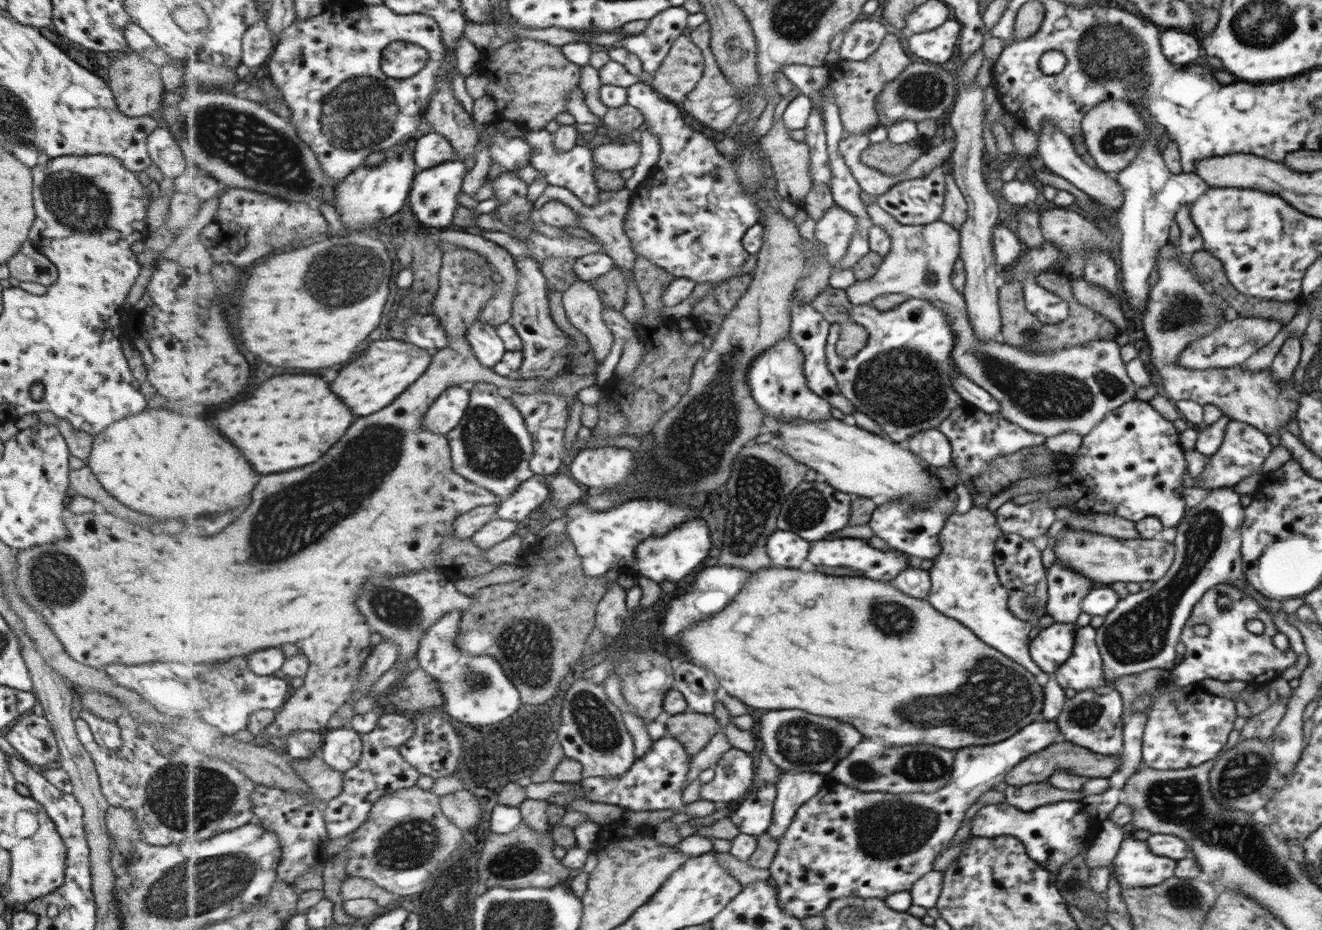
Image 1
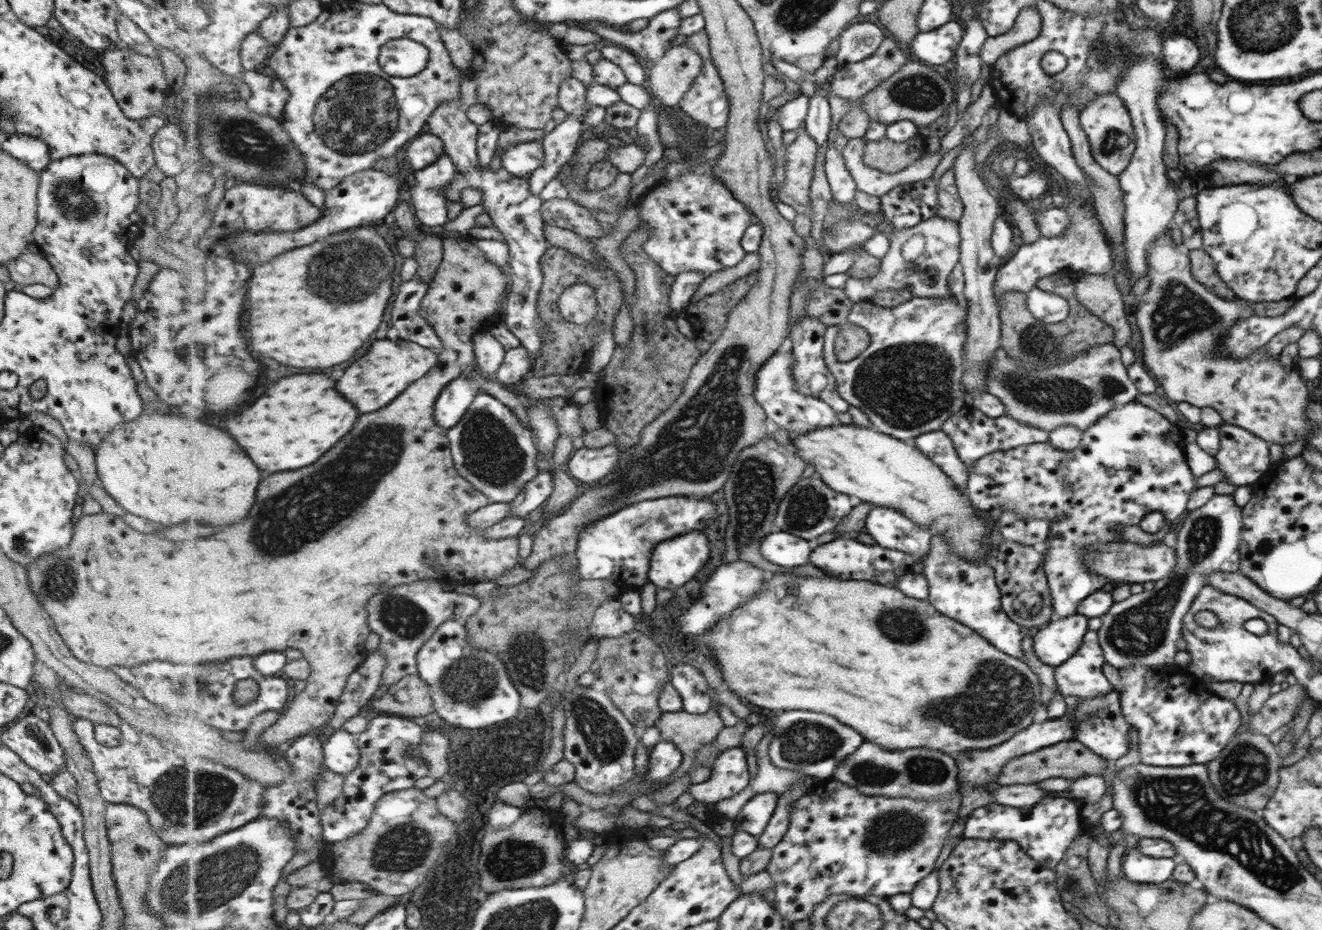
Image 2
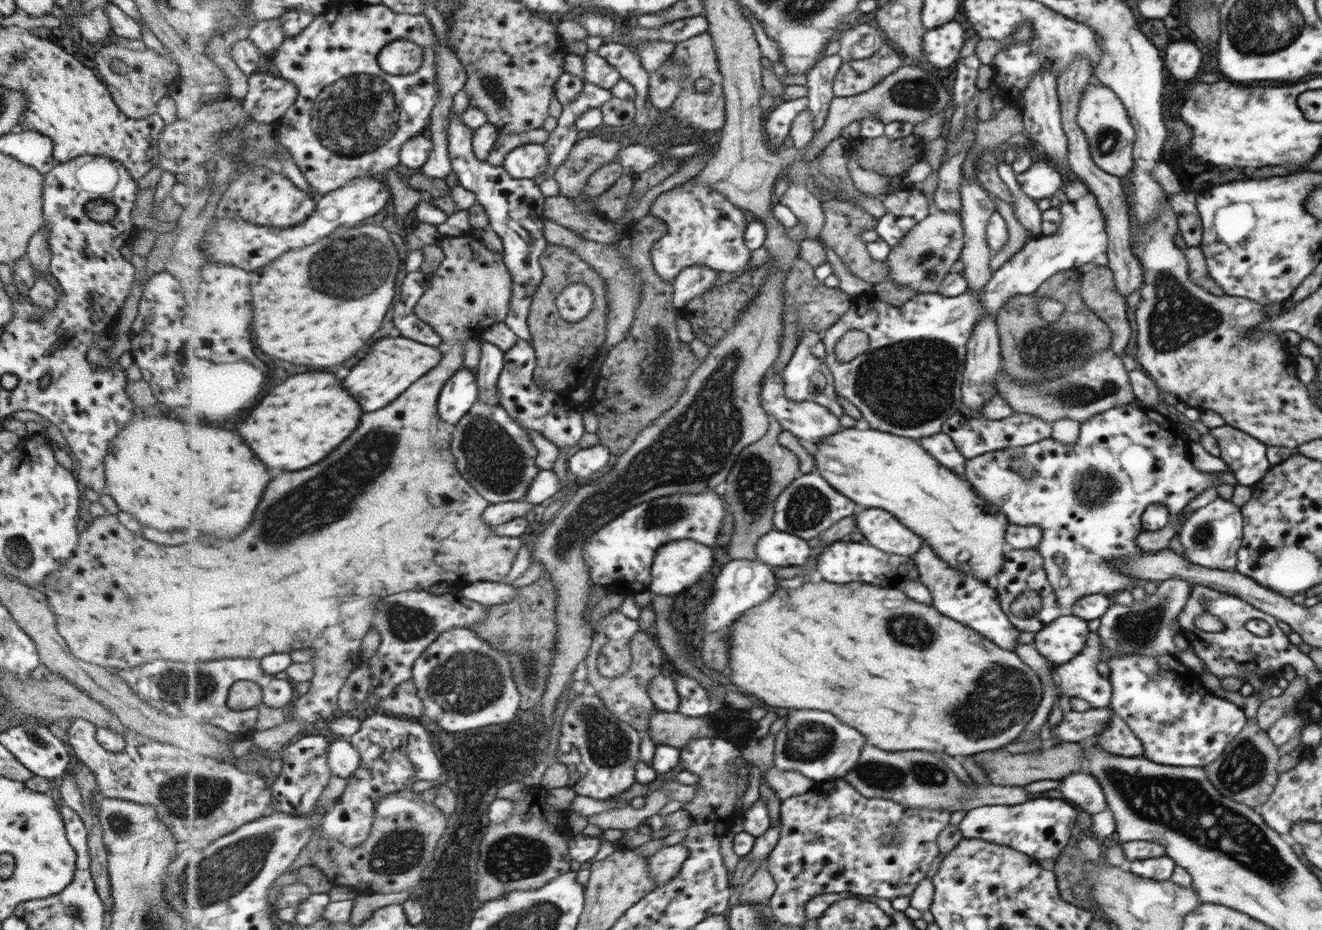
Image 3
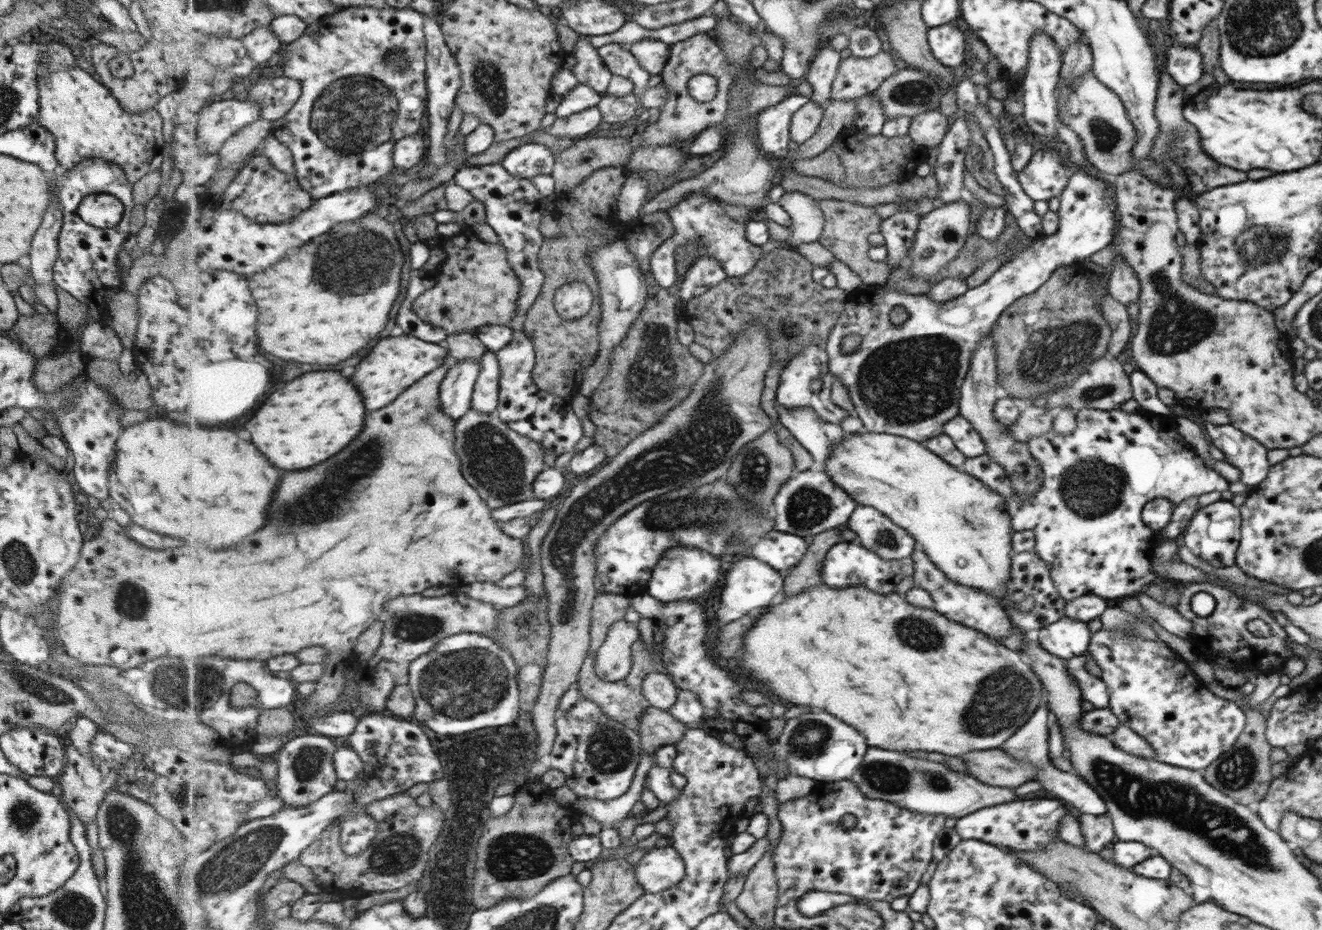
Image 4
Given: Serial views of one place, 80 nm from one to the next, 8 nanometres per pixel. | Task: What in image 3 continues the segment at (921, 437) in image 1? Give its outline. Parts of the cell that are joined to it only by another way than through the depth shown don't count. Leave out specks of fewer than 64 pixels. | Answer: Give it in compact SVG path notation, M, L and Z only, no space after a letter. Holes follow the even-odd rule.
M939 431L937 434L919 438L918 442L923 450L947 467L947 470L959 476L964 474L966 458L955 448L952 440L946 434Z

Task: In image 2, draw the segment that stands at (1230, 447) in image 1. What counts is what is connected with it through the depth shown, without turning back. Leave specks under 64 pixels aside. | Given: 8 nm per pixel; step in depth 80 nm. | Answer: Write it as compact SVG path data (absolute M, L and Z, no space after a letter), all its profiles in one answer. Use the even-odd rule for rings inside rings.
M1219 426L1219 448L1214 459L1217 470L1225 474L1223 481L1235 486L1250 485L1270 466L1269 443L1237 426Z

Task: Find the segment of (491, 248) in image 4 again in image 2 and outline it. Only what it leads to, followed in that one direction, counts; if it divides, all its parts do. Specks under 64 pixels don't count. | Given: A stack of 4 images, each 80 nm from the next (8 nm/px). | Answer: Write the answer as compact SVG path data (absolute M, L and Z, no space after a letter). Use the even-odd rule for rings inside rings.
M471 238L444 239L443 241L444 257L442 263L440 264L437 274L435 274L435 280L433 280L433 284L429 285L427 293L421 300L419 310L421 316L427 318L429 324L433 326L436 331L438 331L438 335L443 341L444 348L438 355L438 364L435 365L434 368L431 369L425 377L420 378L417 382L414 382L414 384L411 385L410 388L407 389L401 397L397 397L397 400L395 400L393 404L385 406L383 410L379 410L379 412L375 412L375 414L363 414L363 418L359 418L359 426L355 426L355 430L351 430L351 434L347 434L347 438L343 438L343 442L339 442L335 448L331 448L331 452L327 452L327 454L325 454L325 456L323 456L319 462L315 462L315 466L309 466L309 468L305 468L305 472L303 472L303 470L291 472L291 478L289 478L289 474L283 474L283 472L277 472L277 474L273 474L273 476L265 478L265 480L263 480L263 486L259 486L259 502L257 502L257 504L255 504L255 508L251 510L251 516L249 516L249 520L245 520L245 524L241 522L241 524L239 524L239 526L235 526L235 528L229 528L229 526L227 526L227 528L223 528L223 532L221 532L221 534L215 534L215 536L209 536L209 538L201 538L201 542L197 542L197 544L195 544L195 542L189 542L189 544L185 544L185 542L179 542L179 540L167 540L155 534L144 534L142 532L135 531L134 529L131 529L131 527L129 527L125 521L121 519L121 517L113 514L101 512L91 515L74 515L72 519L72 537L69 541L69 544L60 550L54 550L54 552L42 554L42 556L36 558L34 562L30 562L28 566L25 566L26 577L28 578L31 590L35 593L36 599L40 602L41 605L43 605L45 612L47 612L47 616L49 616L49 618L52 620L52 624L54 625L57 634L59 634L59 637L61 637L61 640L63 640L63 643L67 646L70 654L76 660L87 663L89 666L94 668L110 668L111 666L135 667L150 661L161 660L165 660L165 662L179 662L179 664L183 664L183 662L215 662L215 660L227 660L227 658L235 658L235 656L251 656L253 659L257 659L257 657L261 656L261 654L266 654L272 651L286 652L288 649L301 650L304 654L304 659L306 659L311 666L310 677L307 681L308 684L305 690L301 691L297 696L295 696L295 698L286 706L288 710L282 712L280 719L275 724L273 724L273 726L270 726L263 734L261 734L264 742L266 742L267 745L273 748L277 748L277 746L279 746L279 744L283 744L283 742L292 742L298 737L307 734L307 732L315 730L315 728L321 728L321 726L325 726L325 724L328 724L329 720L335 716L336 708L340 705L341 698L343 698L343 694L345 694L345 690L347 690L347 682L349 682L349 677L361 667L361 664L363 664L363 662L369 656L369 651L365 650L365 642L367 642L367 636L369 636L372 631L368 623L369 614L367 605L374 594L379 594L388 588L393 588L394 586L399 586L400 584L411 584L412 582L417 582L418 580L423 580L424 578L445 579L445 566L449 566L449 568L447 568L447 570L449 570L449 581L454 580L454 578L459 578L459 574L465 574L465 576L463 576L463 580L471 580L471 578L476 578L476 580L483 579L490 581L494 578L499 578L499 576L503 576L503 574L509 572L509 570L513 570L515 565L519 564L520 537L509 537L501 540L493 540L487 538L483 534L484 530L477 530L469 524L468 516L474 512L477 512L481 507L489 505L492 500L490 499L489 495L476 488L474 483L469 482L466 478L463 478L463 475L459 474L459 471L456 469L454 455L450 449L448 430L445 427L439 426L437 420L435 420L435 405L438 401L439 395L443 392L443 389L445 389L446 386L449 385L450 382L453 382L456 378L473 374L473 366L475 366L475 363L477 364L473 337L478 331L490 326L493 323L493 320L496 320L498 313L500 313L500 317L503 316L503 312L499 312L498 309L502 308L502 302L504 301L504 296L508 287L508 278L505 276L502 266L491 262L485 252L479 248L478 244L474 244ZM289 482L291 482L291 490L293 490L293 494L291 494L291 496L307 496L307 498L289 498Z

